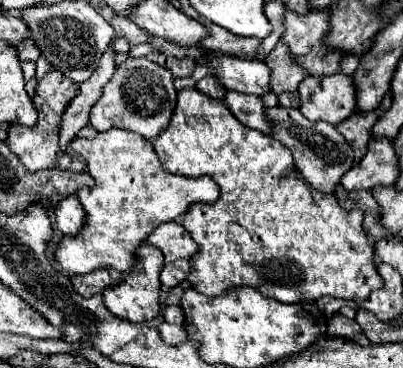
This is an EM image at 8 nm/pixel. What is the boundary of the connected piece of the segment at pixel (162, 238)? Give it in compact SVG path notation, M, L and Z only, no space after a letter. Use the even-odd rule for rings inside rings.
M169 222L169 224L159 224L147 238L145 244L151 244L159 248L165 256L165 264L181 260L181 258L191 258L197 252L197 244L185 232L185 228L179 222Z

